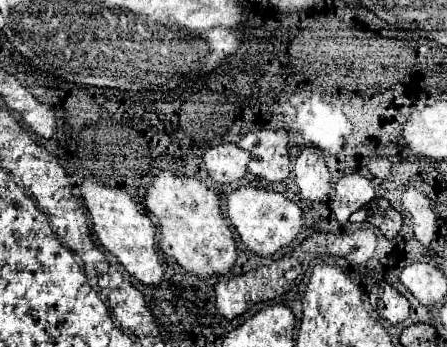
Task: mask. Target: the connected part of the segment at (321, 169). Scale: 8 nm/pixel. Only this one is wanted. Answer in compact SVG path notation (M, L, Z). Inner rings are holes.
M300 153L296 157L294 181L300 195L308 201L324 201L330 193L330 173L324 159L318 159L318 155Z

